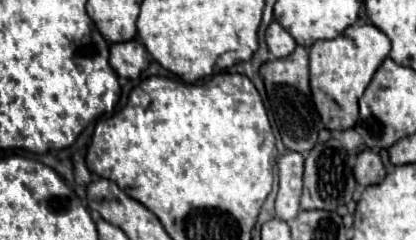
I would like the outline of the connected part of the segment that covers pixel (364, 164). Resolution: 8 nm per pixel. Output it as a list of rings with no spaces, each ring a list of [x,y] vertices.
[[[363,150],[357,156],[357,164],[353,170],[355,170],[355,180],[361,186],[379,184],[385,178],[385,166],[381,162],[381,156],[373,150]]]

